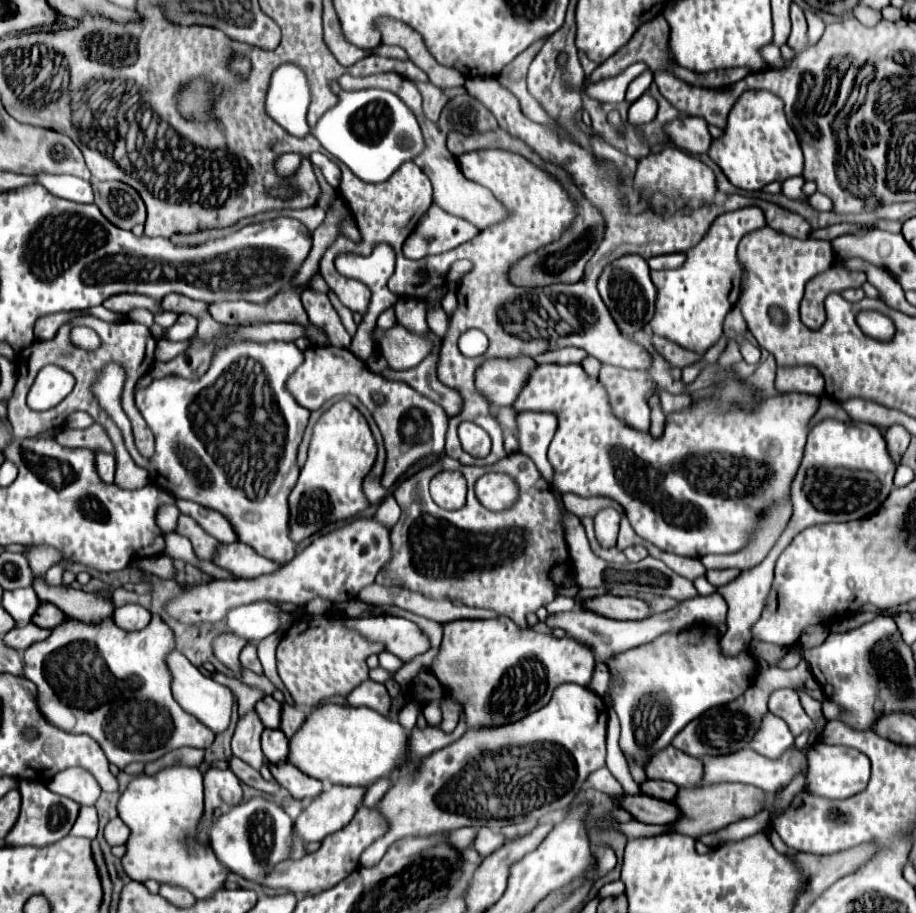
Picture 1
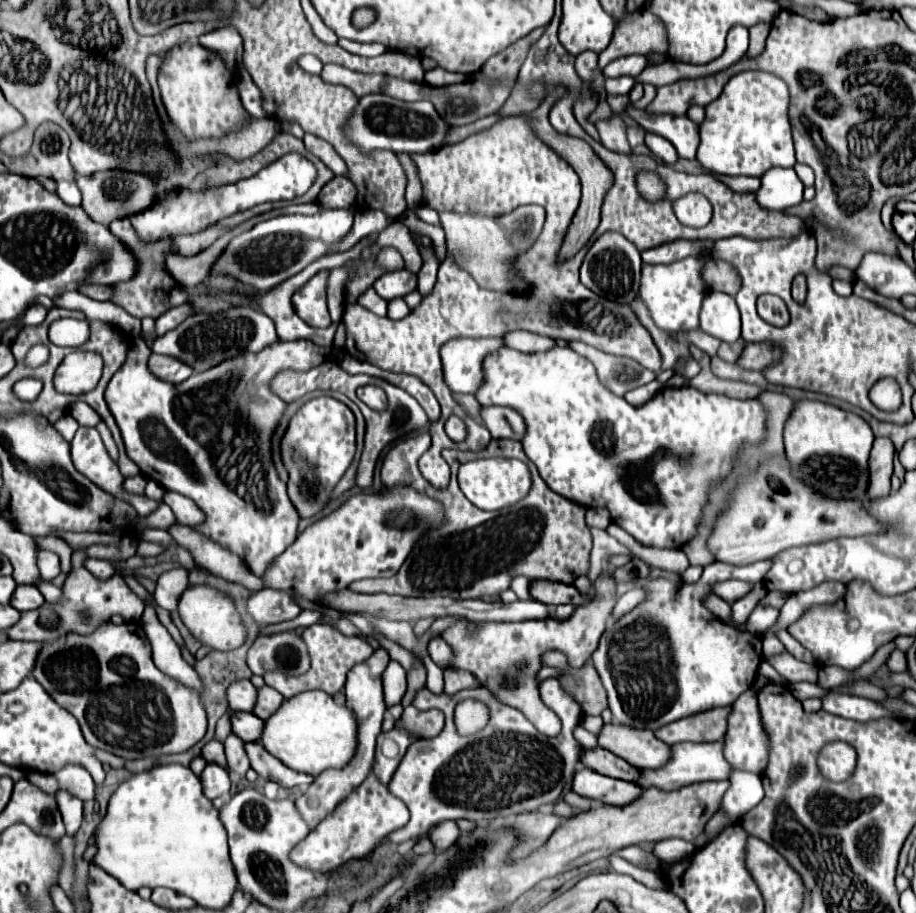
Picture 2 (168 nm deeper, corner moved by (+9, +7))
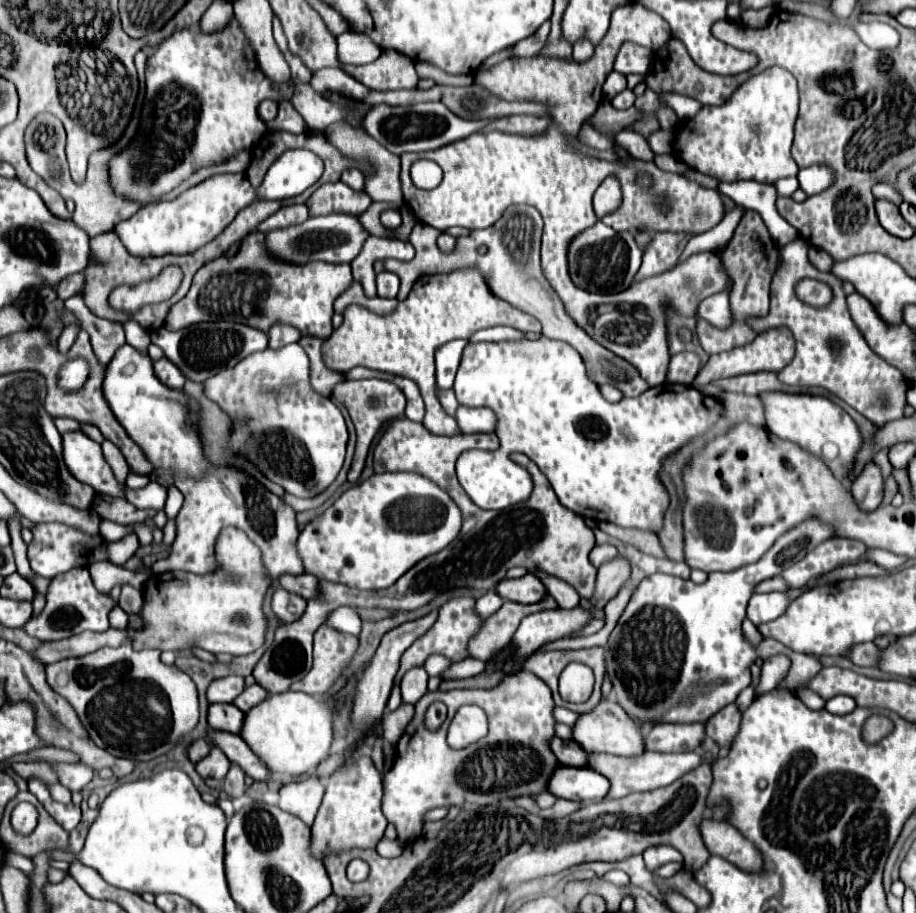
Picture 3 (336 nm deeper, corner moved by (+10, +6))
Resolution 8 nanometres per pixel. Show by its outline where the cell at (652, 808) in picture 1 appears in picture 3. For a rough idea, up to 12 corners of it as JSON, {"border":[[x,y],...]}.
{"border":[[559,765],[547,789],[569,801],[601,801],[609,781],[587,767]]}

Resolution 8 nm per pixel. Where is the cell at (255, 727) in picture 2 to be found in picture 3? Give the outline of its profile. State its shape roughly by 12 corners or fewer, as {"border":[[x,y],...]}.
{"border":[[209,705],[211,729],[239,733],[243,713],[235,705]]}

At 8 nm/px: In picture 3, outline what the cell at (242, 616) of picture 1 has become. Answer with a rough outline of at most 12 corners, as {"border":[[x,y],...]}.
{"border":[[277,589],[271,607],[283,623],[303,615],[301,595]]}

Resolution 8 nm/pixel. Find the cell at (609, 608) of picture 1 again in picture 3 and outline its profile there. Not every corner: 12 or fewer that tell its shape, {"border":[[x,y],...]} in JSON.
{"border":[[535,575],[503,579],[505,601],[537,603],[547,589]]}

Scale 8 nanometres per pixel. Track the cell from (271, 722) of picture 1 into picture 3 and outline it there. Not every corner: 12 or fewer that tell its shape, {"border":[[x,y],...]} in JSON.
{"border":[[227,675],[209,685],[209,703],[231,703],[243,677]]}

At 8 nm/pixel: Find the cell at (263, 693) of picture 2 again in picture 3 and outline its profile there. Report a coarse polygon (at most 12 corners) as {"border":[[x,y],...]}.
{"border":[[255,683],[233,703],[245,713],[269,693]]}

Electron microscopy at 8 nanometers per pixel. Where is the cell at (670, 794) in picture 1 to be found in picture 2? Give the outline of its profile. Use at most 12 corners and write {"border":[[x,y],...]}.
{"border":[[604,748],[586,752],[582,764],[598,774],[638,782],[642,772]]}

